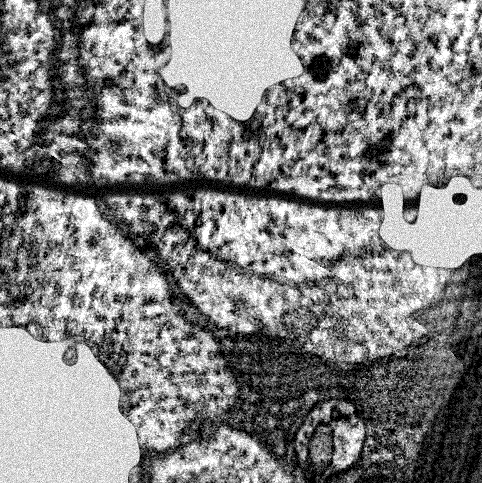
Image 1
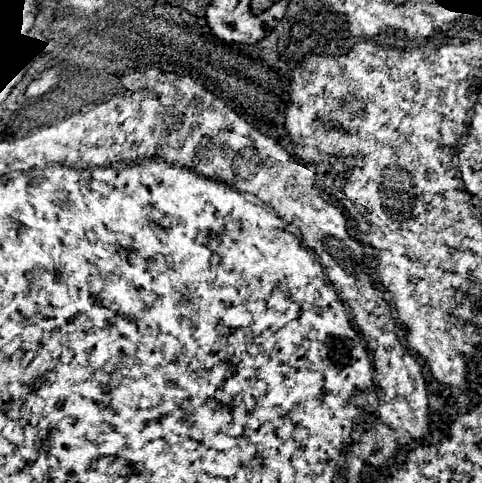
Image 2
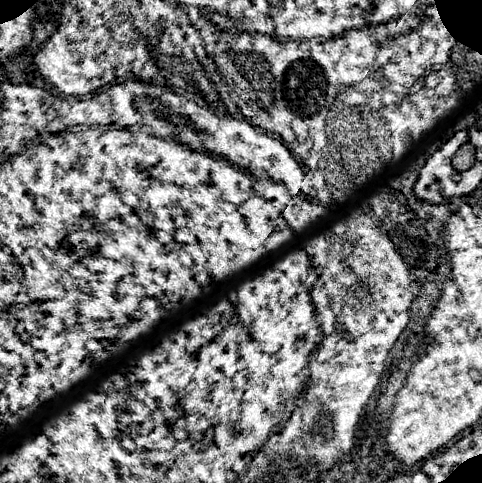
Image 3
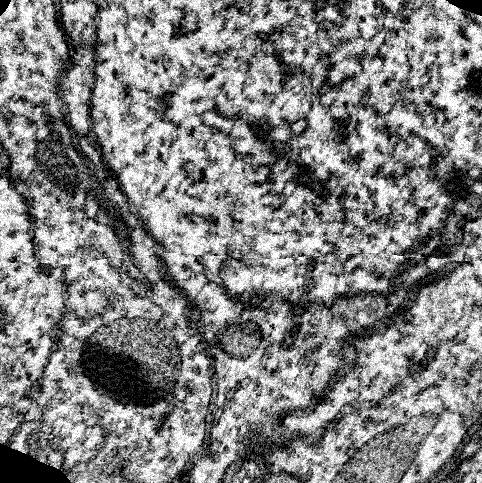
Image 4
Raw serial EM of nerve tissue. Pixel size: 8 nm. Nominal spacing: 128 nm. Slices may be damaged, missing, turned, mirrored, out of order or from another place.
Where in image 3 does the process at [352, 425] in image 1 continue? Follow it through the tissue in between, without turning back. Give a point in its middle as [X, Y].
[439, 182]

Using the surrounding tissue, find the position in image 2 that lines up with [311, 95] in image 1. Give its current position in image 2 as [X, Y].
[117, 353]

